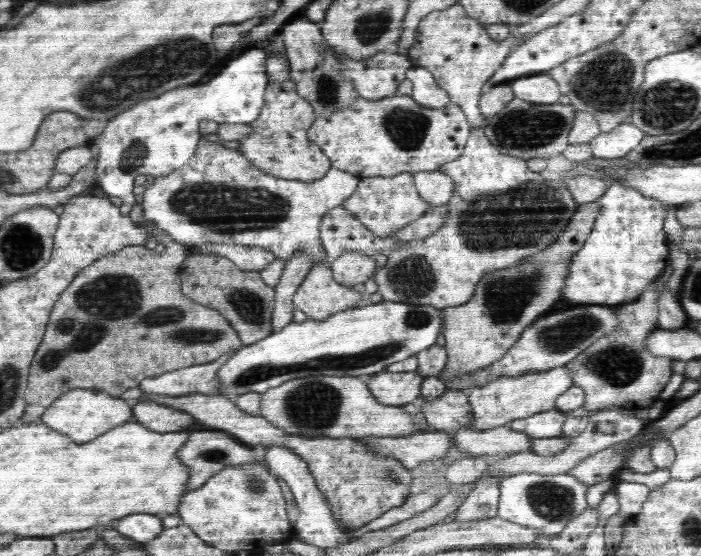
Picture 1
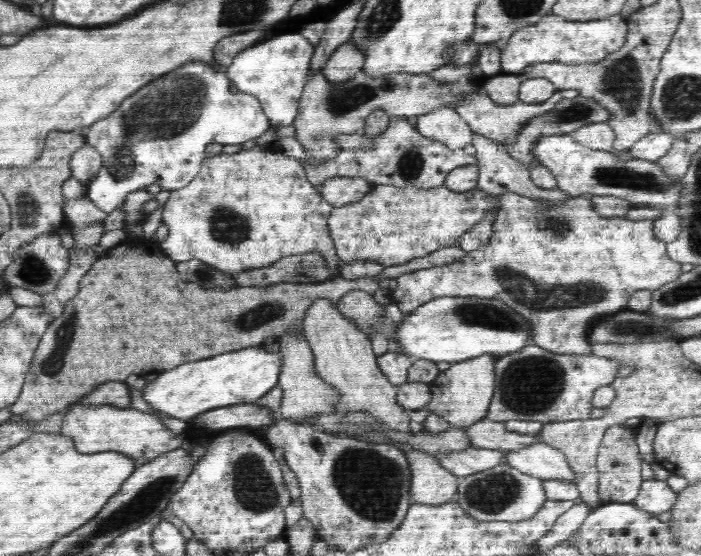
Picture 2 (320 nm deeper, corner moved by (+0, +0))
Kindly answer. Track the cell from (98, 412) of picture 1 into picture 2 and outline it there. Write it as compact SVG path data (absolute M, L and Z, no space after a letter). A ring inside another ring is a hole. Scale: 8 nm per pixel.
M76 403L67 410L62 422L61 434L70 437L80 454L92 454L98 451L120 451L130 455L138 466L152 462L154 458L184 444L184 433L174 434L166 428L162 420L154 414L140 410L111 406L108 403Z

